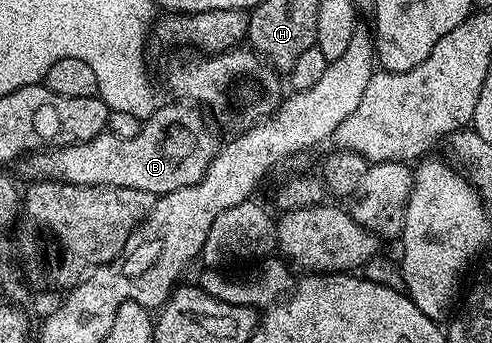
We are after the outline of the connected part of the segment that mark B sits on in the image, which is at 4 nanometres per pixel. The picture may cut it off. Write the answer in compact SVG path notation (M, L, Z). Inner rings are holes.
M157 106L150 118L143 120L138 137L123 139L105 133L78 145L29 154L19 164L20 171L32 181L51 179L83 187L138 189L157 197L174 189L186 189L204 179L206 169L218 154L218 142L211 129L198 112L191 111L196 109L188 107Z

